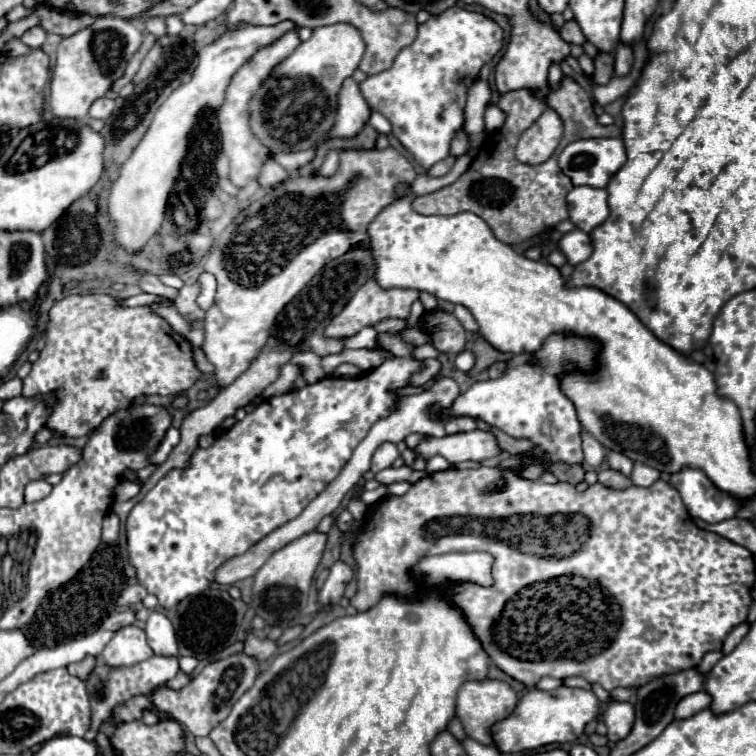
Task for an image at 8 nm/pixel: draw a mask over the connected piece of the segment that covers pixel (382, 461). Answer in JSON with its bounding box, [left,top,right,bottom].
[370,443,400,473]

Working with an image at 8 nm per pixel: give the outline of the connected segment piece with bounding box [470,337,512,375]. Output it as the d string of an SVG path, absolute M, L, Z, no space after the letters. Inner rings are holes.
M478 337L474 341L472 353L476 355L476 367L470 371L470 375L478 375L482 369L490 367L492 363L496 363L496 361L508 361L512 357L510 353L502 353L498 349L494 349L484 337Z

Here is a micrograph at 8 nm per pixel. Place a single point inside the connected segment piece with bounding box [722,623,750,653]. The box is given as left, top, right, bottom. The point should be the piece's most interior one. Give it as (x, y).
(739, 633)

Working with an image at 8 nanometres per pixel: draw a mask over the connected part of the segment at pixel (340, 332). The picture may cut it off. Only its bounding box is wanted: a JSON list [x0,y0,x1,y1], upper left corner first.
[324,279,418,339]

